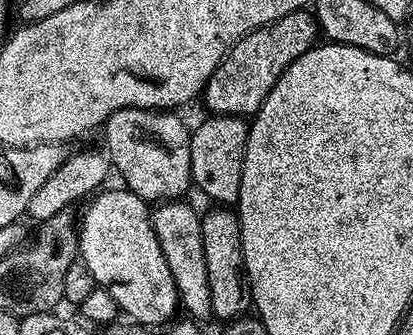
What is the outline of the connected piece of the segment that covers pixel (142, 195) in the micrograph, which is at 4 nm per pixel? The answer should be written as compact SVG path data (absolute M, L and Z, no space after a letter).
M128 107L110 115L103 124L105 147L112 170L125 178L124 186L134 191L140 199L146 201L177 201L185 190L191 187L191 149L189 148L190 128L180 119L180 114L165 109L146 109Z

